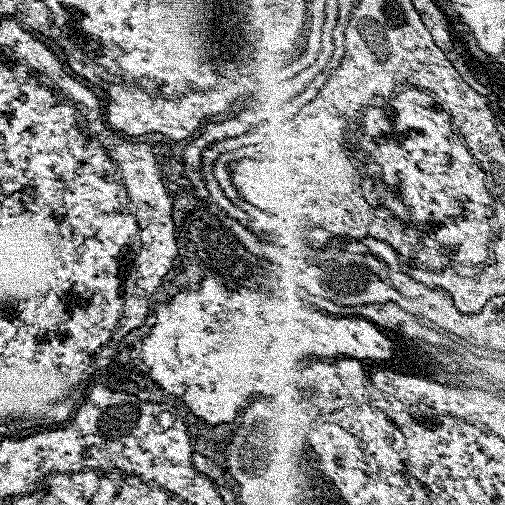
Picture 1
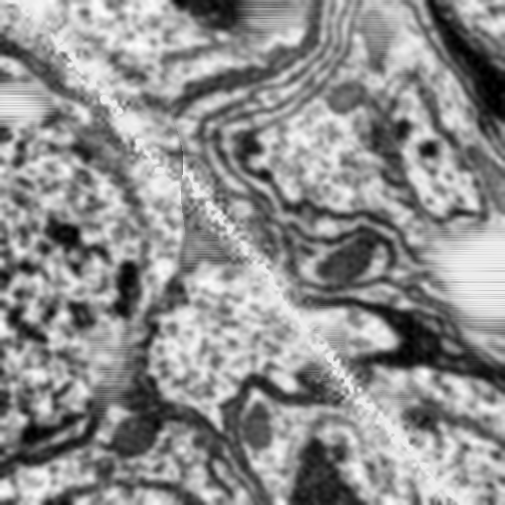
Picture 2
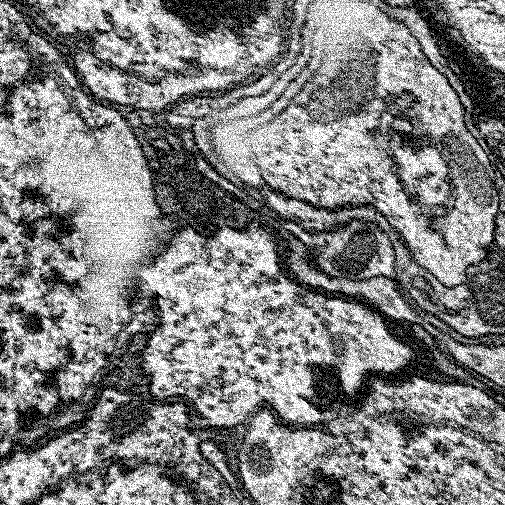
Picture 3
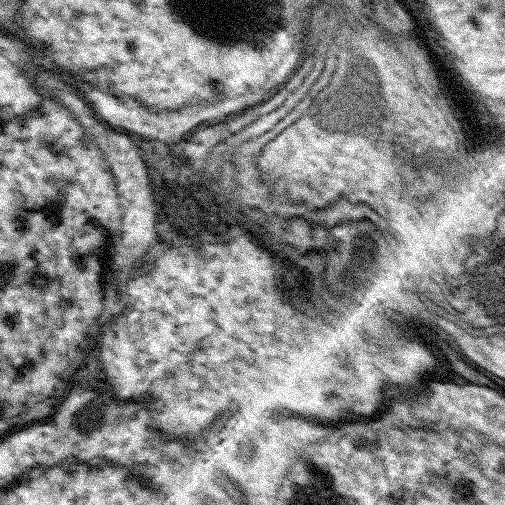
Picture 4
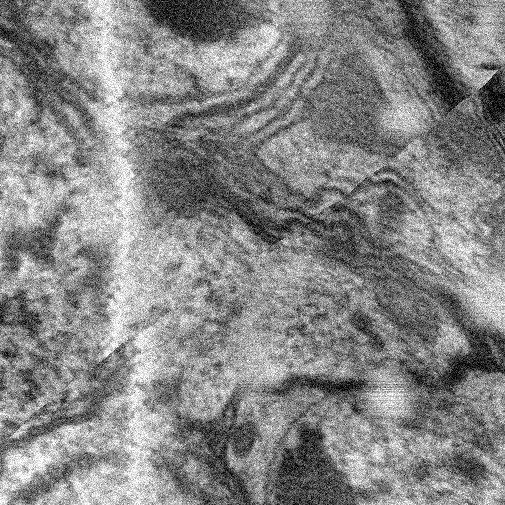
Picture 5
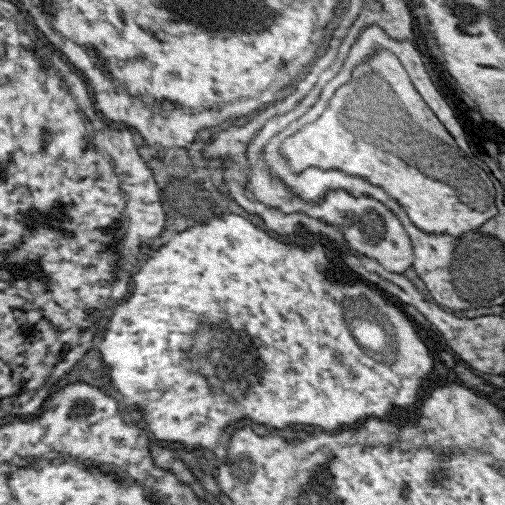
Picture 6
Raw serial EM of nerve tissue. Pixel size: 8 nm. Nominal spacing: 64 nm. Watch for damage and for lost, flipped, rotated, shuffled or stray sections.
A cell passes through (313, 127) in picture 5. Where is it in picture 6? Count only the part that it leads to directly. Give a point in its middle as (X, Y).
(366, 126)

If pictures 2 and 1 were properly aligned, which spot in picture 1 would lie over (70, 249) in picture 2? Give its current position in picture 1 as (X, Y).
(68, 239)

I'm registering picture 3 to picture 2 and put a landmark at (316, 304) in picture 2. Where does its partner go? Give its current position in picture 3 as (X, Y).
(325, 303)

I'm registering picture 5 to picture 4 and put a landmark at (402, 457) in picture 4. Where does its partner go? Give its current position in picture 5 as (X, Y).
(408, 431)

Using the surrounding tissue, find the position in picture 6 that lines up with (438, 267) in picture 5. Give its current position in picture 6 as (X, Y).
(405, 292)

